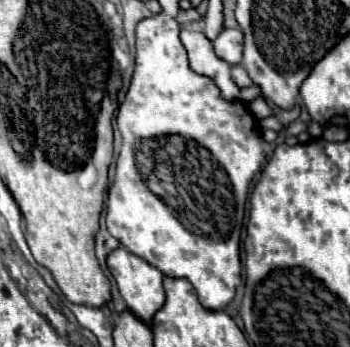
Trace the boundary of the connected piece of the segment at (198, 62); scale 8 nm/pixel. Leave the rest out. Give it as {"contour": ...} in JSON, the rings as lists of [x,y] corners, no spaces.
{"contour":[[[186,27],[180,31],[180,39],[188,51],[190,67],[200,75],[212,77],[224,99],[240,99],[240,87],[230,77],[230,65],[216,57],[212,41],[202,31],[192,31]]]}

